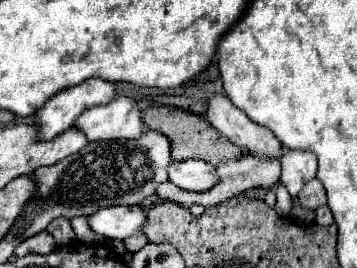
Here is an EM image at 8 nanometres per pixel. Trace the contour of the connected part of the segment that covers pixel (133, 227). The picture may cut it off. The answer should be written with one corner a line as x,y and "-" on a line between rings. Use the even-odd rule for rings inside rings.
117,205
117,207
105,207
97,213
89,215
89,227
99,233
105,239
127,239
133,235
143,233
145,227
145,211
139,205

